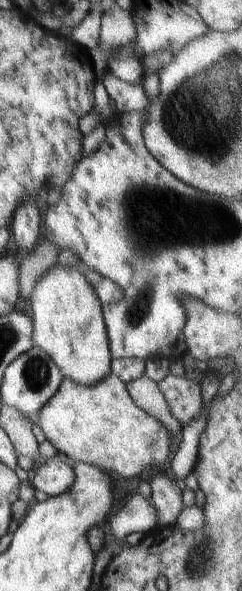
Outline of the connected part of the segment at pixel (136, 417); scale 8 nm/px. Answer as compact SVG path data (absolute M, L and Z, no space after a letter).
M112 373L90 386L66 377L56 394L40 408L35 423L68 461L93 464L124 478L140 478L144 468L159 470L168 456L172 436L158 420L132 402L125 383Z

